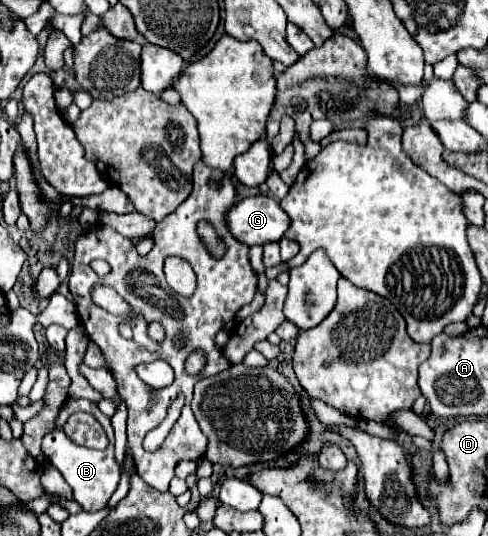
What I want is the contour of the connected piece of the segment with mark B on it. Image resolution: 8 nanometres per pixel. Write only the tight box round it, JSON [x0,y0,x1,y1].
[41,400,121,512]

